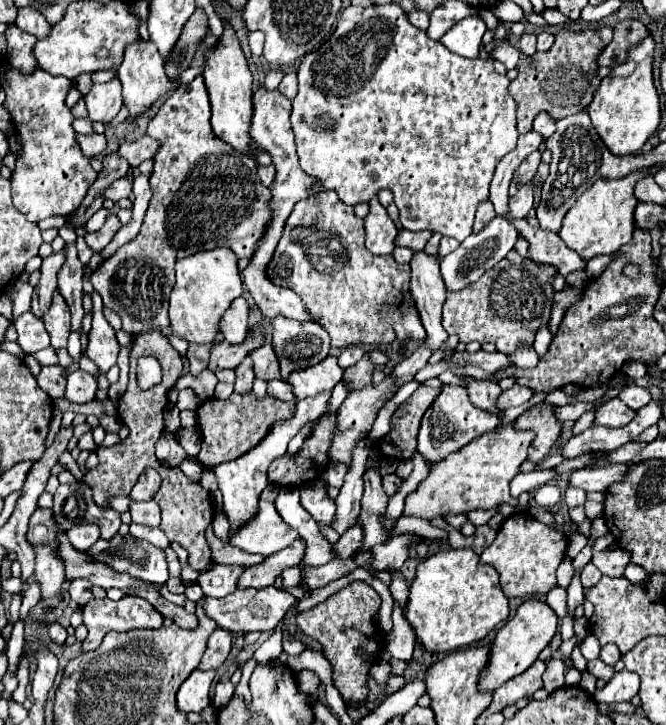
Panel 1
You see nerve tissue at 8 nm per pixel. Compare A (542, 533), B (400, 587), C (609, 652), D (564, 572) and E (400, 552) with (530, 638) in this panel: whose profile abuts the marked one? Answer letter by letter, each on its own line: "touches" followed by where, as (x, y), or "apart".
A: touches (533, 596)
B: apart
C: apart
D: apart
E: apart

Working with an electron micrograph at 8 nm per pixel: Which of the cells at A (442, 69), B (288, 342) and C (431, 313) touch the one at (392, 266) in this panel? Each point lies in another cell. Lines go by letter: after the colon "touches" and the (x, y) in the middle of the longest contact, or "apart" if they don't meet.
A: touches (338, 196)
B: touches (325, 331)
C: touches (410, 277)

